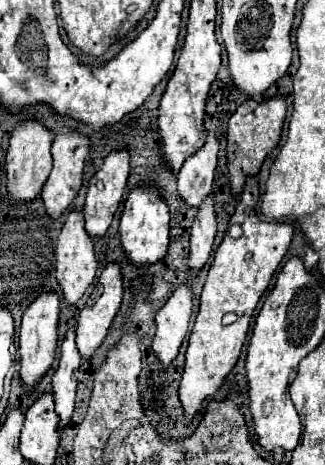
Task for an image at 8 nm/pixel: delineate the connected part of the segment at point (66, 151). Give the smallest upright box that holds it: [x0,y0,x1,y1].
[41,132,89,218]

